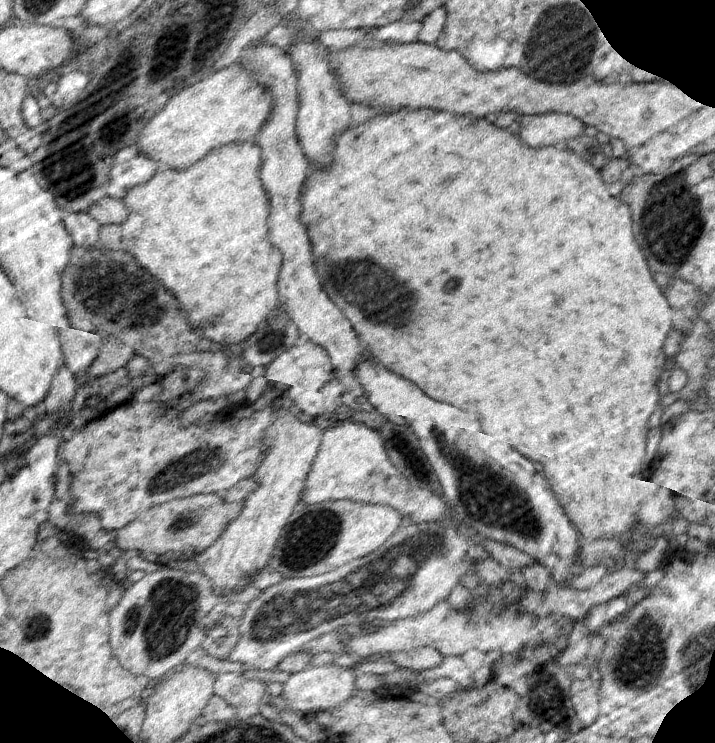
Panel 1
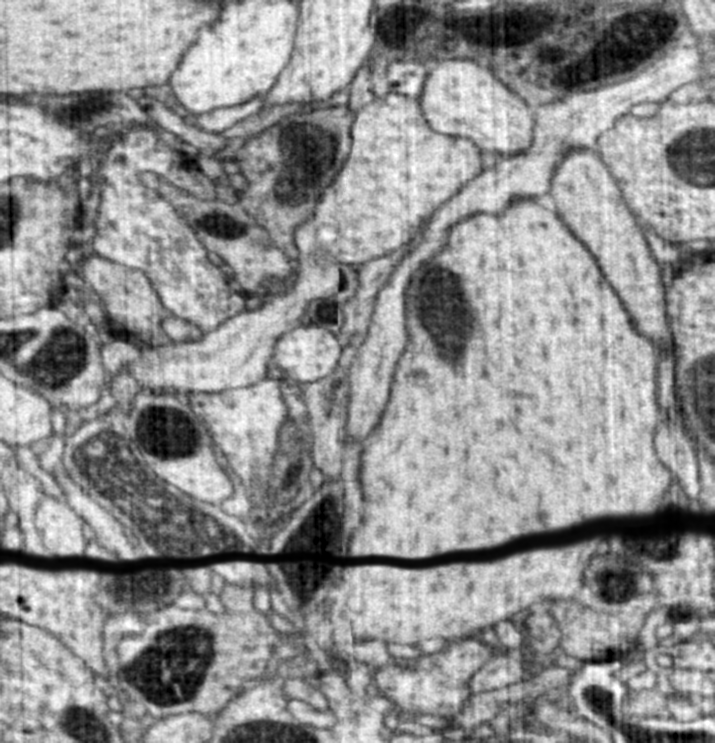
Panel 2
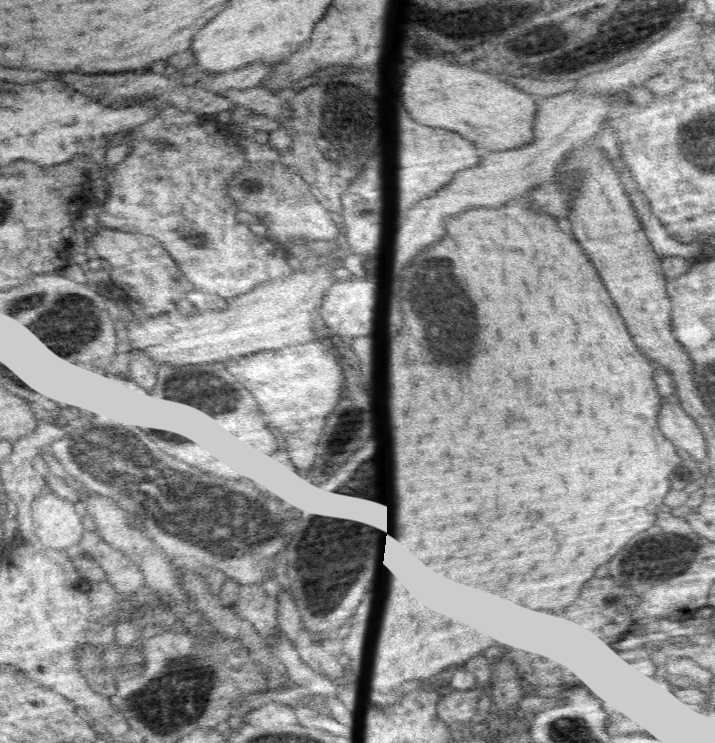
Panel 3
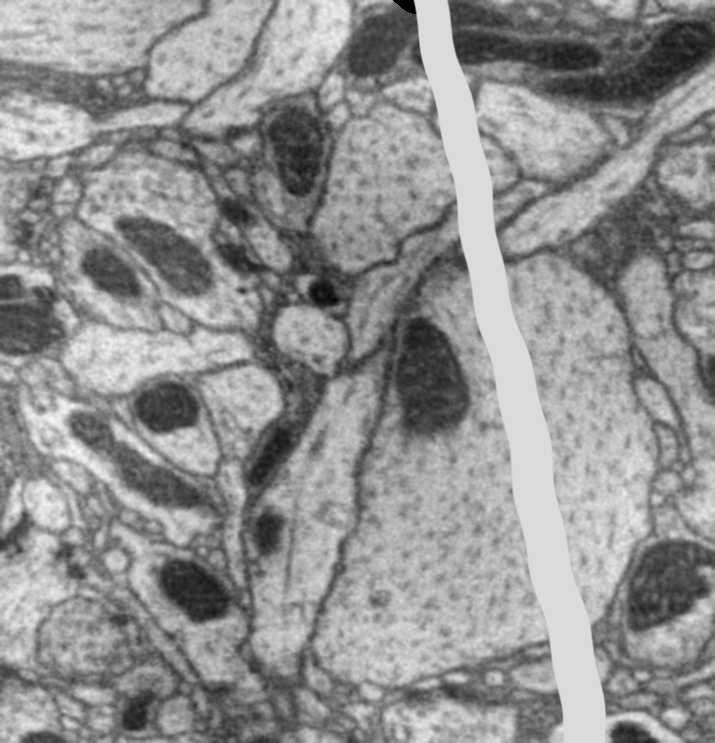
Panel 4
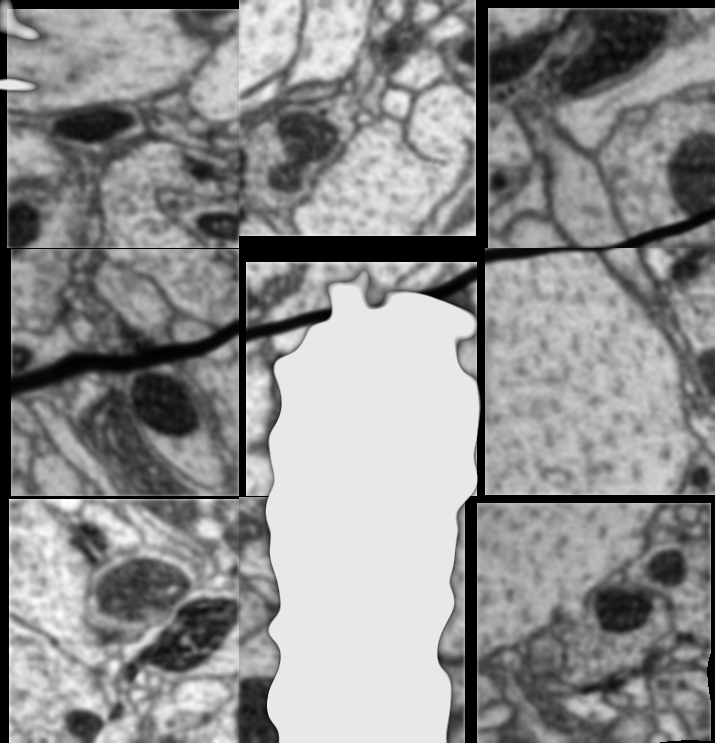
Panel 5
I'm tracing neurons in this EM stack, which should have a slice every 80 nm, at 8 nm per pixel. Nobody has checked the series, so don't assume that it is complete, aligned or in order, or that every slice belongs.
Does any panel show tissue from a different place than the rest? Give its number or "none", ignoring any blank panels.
none

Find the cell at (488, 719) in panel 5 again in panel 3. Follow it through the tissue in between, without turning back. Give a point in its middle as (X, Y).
(455, 707)

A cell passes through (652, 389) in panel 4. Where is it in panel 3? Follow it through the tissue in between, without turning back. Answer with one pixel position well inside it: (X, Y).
(677, 424)

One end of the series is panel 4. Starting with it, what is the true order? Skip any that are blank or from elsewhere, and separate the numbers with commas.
4, 1, 3, 2, 5

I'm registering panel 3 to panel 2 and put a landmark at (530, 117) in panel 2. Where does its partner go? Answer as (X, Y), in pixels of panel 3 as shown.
(522, 107)

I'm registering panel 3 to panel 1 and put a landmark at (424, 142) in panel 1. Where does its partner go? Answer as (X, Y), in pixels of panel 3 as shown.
(587, 312)

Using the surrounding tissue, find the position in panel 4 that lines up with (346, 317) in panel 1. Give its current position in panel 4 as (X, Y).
(388, 351)

